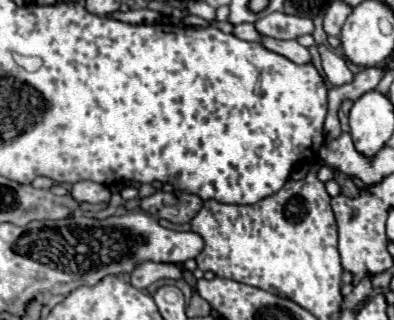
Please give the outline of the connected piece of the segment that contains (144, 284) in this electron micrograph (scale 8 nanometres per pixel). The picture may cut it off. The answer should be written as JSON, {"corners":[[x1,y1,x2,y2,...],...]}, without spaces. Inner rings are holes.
{"corners":[[140,262,134,266,134,272,130,274,130,282,140,288,146,290,150,284,154,284,160,278,172,278,178,280,180,278,180,268,174,264,160,264,160,262]]}

